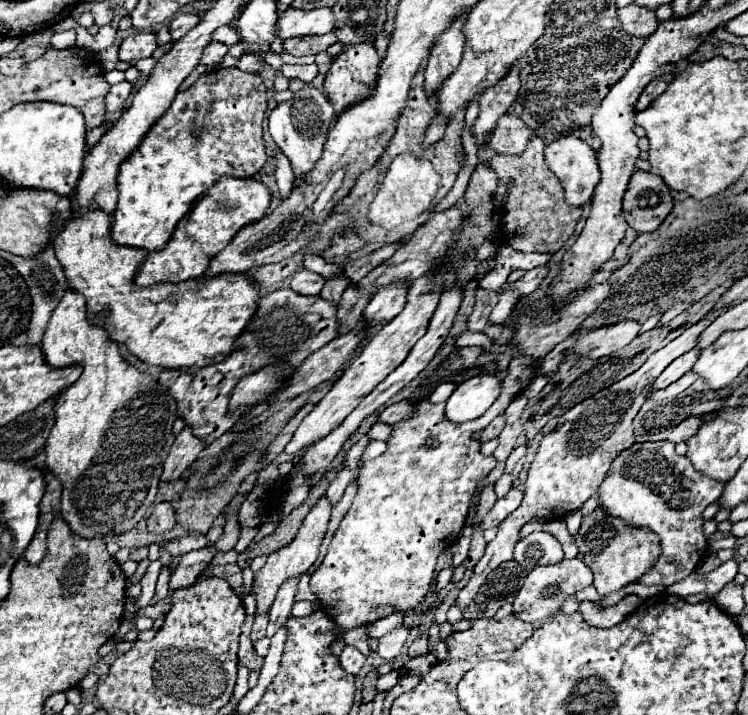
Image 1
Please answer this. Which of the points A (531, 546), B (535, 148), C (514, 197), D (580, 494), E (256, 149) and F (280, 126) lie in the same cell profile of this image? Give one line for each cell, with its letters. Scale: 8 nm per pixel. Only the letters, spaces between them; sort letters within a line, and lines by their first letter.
A
B C
D
E
F

